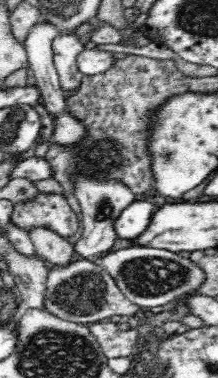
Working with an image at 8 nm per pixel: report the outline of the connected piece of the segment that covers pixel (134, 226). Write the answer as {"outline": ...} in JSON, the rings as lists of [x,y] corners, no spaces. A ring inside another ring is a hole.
{"outline":[[[134,201],[130,207],[126,207],[117,221],[114,223],[113,231],[120,241],[132,241],[136,239],[141,231],[144,231],[150,223],[154,213],[154,205],[148,201]]]}

